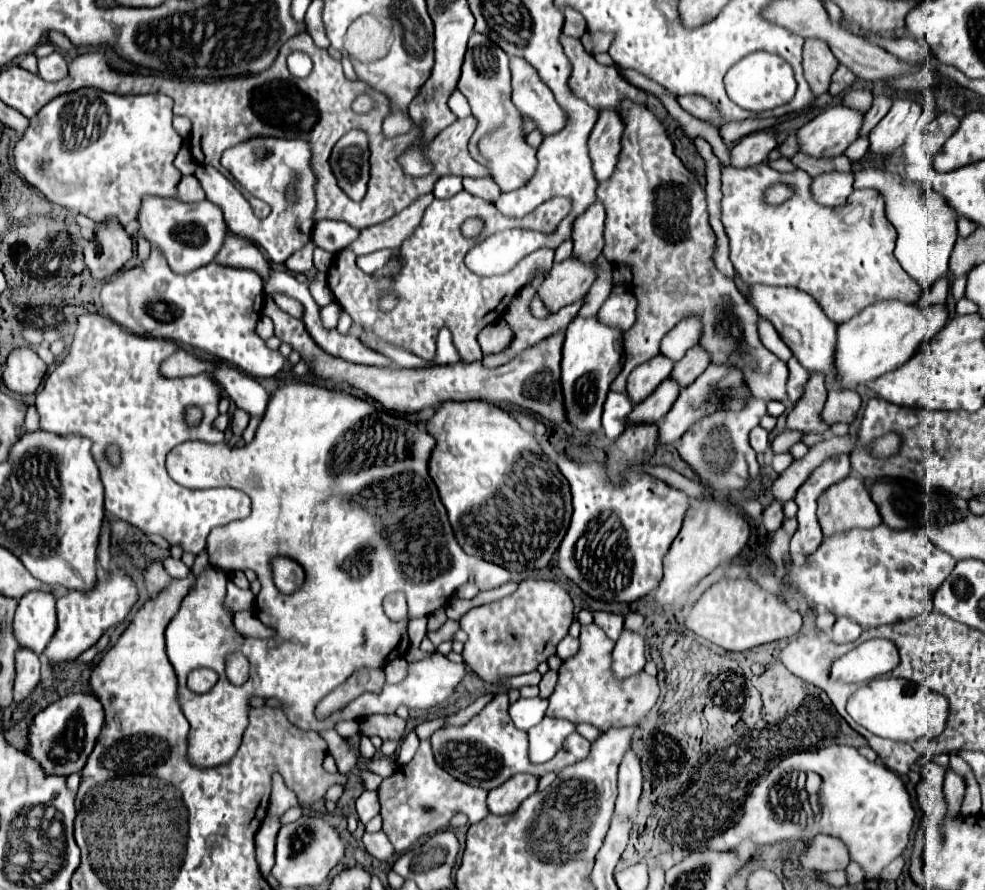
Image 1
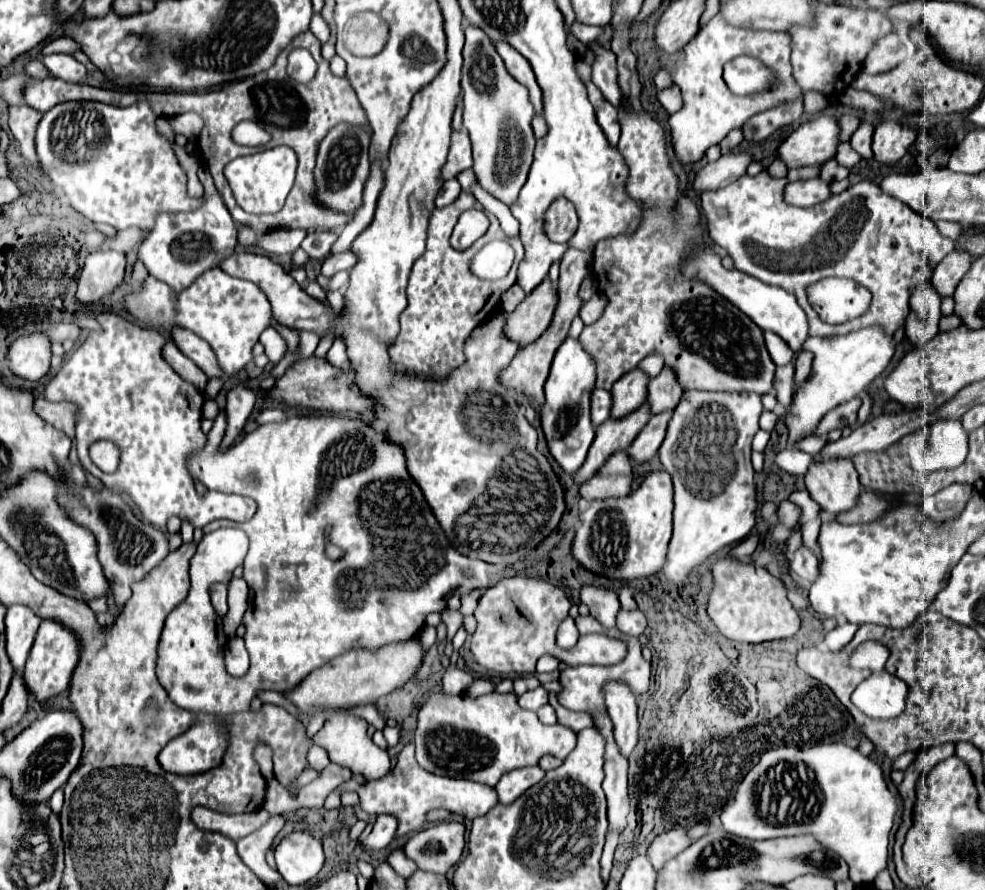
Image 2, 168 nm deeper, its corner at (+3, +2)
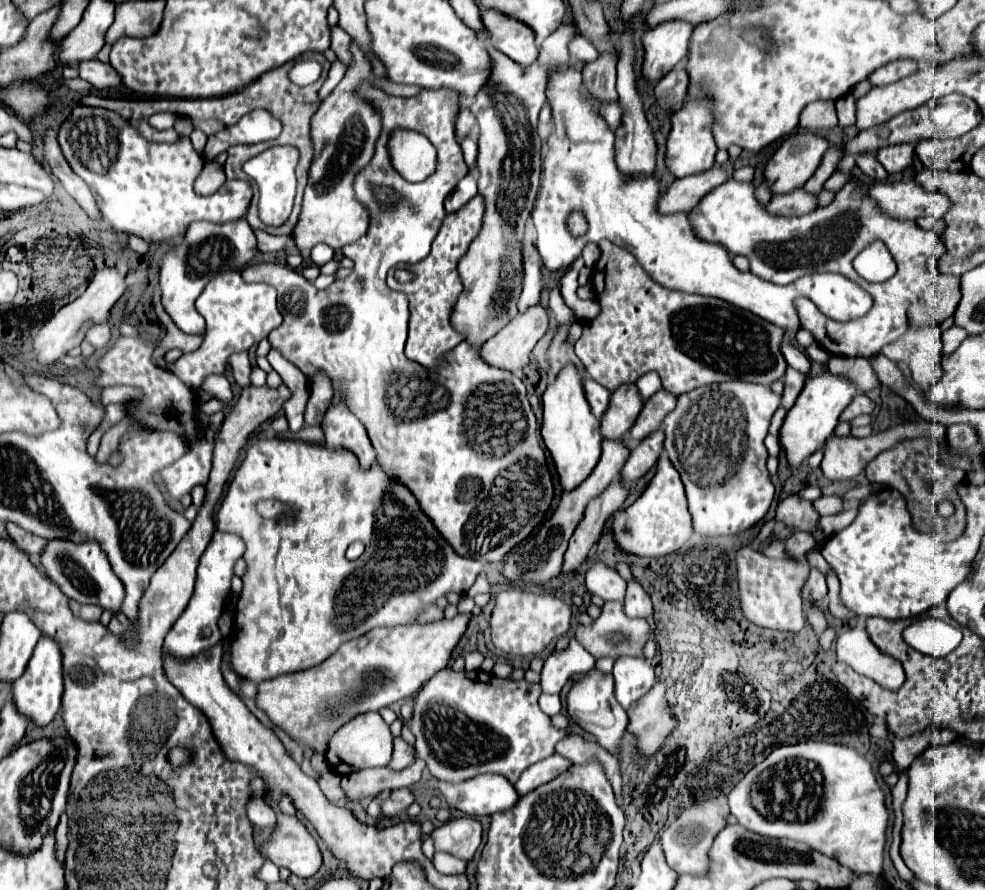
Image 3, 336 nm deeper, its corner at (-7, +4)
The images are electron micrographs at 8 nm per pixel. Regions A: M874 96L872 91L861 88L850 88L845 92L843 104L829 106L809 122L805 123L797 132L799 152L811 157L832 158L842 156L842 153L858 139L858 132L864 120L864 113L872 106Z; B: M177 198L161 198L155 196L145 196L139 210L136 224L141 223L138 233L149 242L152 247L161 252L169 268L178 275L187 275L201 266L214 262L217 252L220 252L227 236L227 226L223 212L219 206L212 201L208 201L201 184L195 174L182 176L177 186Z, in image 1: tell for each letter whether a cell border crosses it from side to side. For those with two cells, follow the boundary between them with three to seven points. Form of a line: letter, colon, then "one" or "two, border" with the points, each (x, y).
A: two, border (841, 104), (852, 108), (863, 114)
B: two, border (206, 198), (192, 202), (184, 202), (177, 199)

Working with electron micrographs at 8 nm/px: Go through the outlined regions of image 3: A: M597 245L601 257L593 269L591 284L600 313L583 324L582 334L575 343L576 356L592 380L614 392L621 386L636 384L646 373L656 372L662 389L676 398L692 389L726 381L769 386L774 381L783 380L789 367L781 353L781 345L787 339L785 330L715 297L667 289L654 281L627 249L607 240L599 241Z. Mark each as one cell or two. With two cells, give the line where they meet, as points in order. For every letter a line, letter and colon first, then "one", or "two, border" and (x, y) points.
A: one

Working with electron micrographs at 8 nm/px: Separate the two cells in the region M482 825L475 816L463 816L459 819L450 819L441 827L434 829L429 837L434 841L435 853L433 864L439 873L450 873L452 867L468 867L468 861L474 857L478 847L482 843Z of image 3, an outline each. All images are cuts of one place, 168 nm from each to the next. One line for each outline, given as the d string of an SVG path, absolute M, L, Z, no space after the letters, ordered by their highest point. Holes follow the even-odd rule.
M463 816L459 819L450 819L441 827L434 829L429 837L434 841L436 852L448 852L454 857L470 861L482 843L482 825L475 816Z
M435 852L431 861L433 861L436 870L443 874L450 873L452 867L468 867L468 861L454 857L448 852Z

